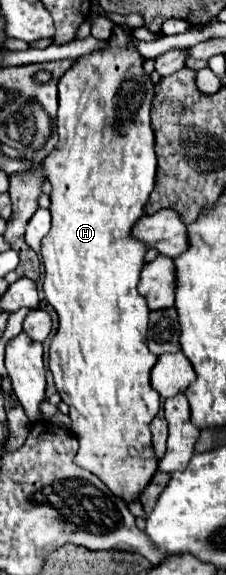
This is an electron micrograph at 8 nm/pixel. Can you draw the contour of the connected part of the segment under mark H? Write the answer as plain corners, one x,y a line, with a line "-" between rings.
114,26
104,50
74,60
74,66
58,82
58,136
60,142
42,162
42,174
52,184
51,228
42,240
44,294
58,312
60,328
50,344
50,372
62,400
70,406
72,432
80,442
76,464
98,476
114,496
124,502
138,500
150,478
158,472
158,456
152,448
148,424
160,410
160,394
150,386
150,370
156,356
146,348
148,306
136,286
144,266
146,244
130,236
132,226
144,214
144,204
154,190
156,154
150,126
154,84
144,72
144,58
134,46
132,28

